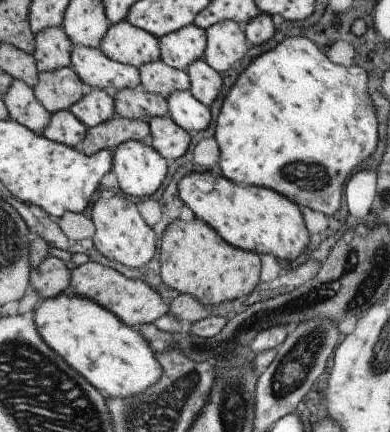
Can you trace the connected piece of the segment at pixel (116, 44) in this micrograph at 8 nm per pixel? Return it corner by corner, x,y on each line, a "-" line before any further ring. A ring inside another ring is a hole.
126,18
115,24
109,25
105,36
101,39
101,44
98,47
107,58
119,61
126,65
133,65
137,68
146,62
160,60
158,38
146,30
133,26
133,24
131,24

